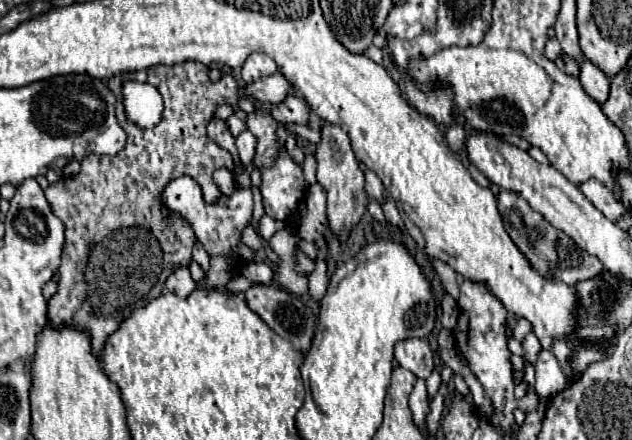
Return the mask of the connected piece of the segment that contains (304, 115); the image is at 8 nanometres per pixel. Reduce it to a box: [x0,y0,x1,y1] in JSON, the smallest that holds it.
[271,95,309,125]

